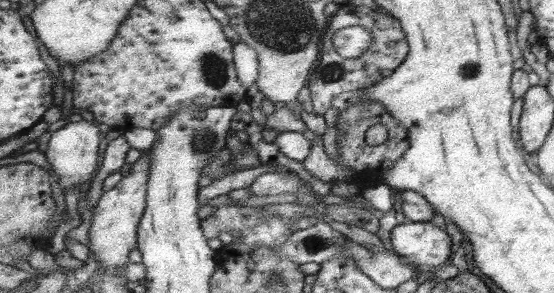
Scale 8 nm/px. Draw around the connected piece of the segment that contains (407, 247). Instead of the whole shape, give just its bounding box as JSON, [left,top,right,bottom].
[391,220,452,271]

